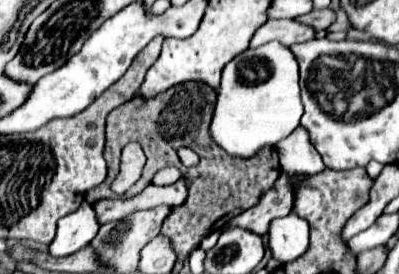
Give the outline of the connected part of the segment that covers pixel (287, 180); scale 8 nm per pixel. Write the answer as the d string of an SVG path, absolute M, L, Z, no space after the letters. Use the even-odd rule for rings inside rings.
M280 173L280 177L274 181L274 185L262 193L262 197L258 199L258 203L254 207L250 207L248 211L240 213L238 217L234 217L234 221L230 221L232 225L250 229L258 235L268 233L268 227L274 219L278 217L286 217L292 207L294 207L294 175L288 173Z

